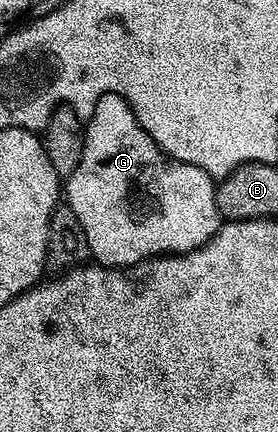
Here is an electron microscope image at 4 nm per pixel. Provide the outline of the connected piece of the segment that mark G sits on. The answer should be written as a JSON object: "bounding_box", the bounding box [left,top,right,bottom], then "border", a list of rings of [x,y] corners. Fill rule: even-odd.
{"bounding_box":[64,94,220,270],"border":[[[104,94],[96,102],[89,120],[84,124],[84,154],[80,166],[64,184],[64,200],[72,214],[84,226],[90,255],[104,268],[125,270],[151,256],[190,252],[208,243],[217,234],[220,217],[216,206],[215,177],[200,166],[172,162],[161,152],[152,138],[140,126],[136,114],[120,94]]]}

